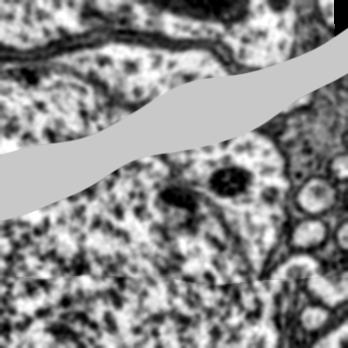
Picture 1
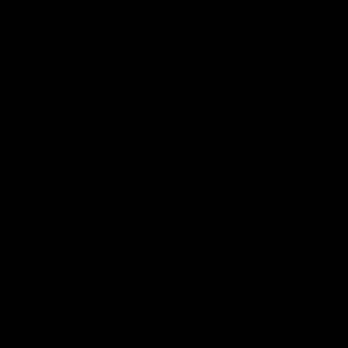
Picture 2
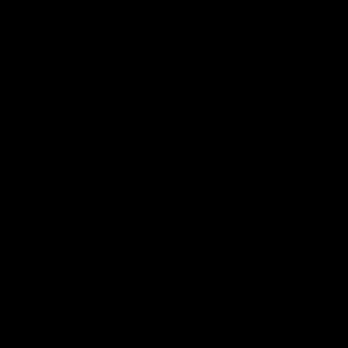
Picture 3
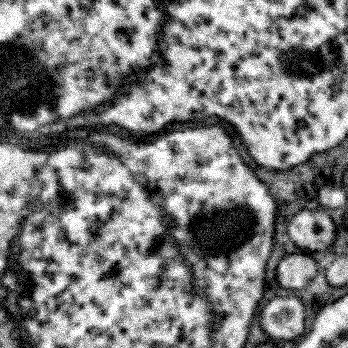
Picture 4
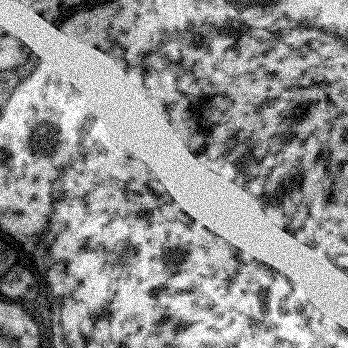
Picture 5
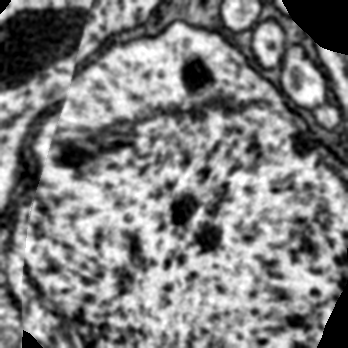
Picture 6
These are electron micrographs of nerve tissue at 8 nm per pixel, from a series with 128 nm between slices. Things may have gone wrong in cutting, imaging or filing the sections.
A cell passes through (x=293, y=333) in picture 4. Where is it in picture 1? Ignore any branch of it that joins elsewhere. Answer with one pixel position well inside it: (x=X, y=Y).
(x=333, y=284)

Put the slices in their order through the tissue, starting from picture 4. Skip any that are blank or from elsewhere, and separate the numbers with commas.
4, 6, 1, 5

